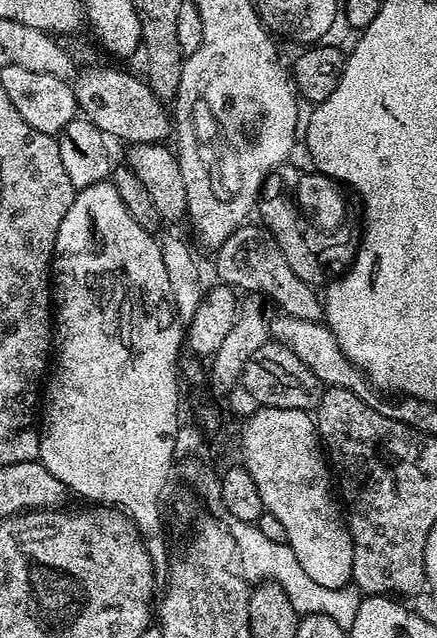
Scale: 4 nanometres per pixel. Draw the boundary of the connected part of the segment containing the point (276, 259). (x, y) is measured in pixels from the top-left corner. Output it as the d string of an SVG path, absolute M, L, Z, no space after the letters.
M247 224L236 228L224 240L224 244L213 255L214 270L218 273L219 283L234 287L235 291L250 290L251 295L271 298L279 306L281 313L288 318L299 318L305 322L322 322L324 318L324 302L318 294L301 278L294 274L295 267L284 260L284 252L276 244L276 240L261 225Z

